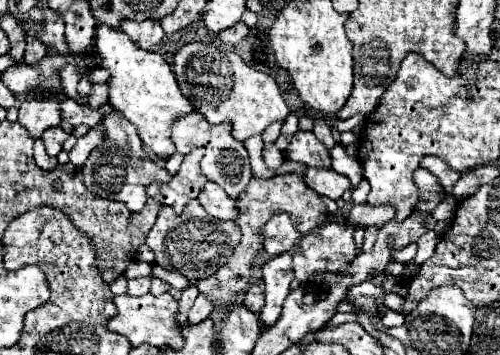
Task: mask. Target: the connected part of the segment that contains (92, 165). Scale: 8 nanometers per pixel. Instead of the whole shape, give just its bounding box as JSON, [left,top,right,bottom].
[82,114,172,212]

